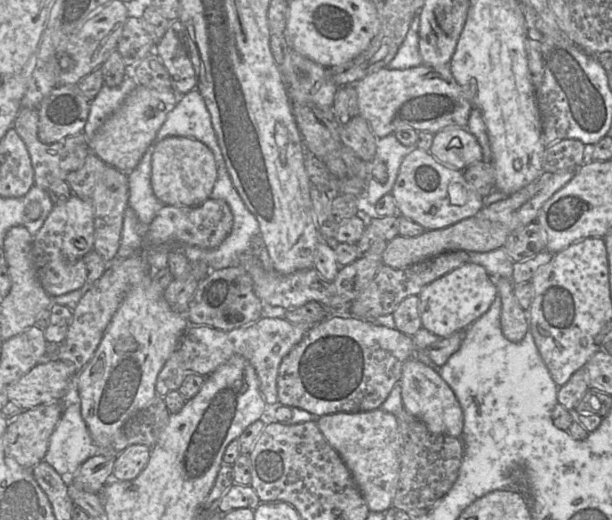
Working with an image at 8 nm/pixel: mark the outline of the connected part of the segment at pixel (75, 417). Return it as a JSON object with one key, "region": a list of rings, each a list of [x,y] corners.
{"region":[[[78,402],[69,403],[63,409],[62,416],[50,436],[44,461],[51,465],[58,474],[67,477],[67,480],[69,480],[77,472],[81,464],[93,454],[95,454],[95,446],[82,418],[80,404]]]}

